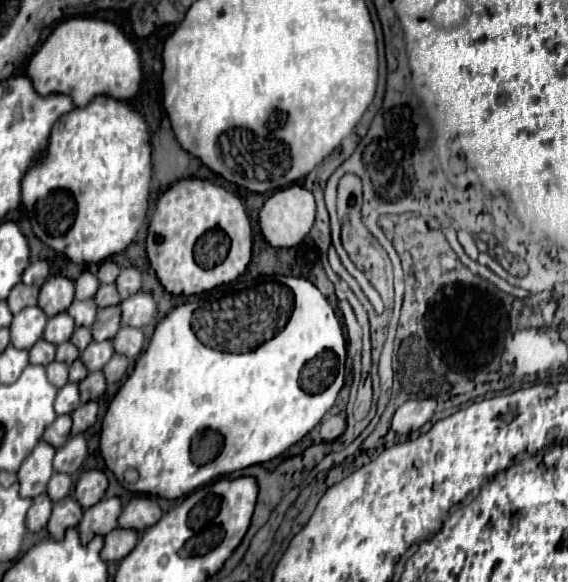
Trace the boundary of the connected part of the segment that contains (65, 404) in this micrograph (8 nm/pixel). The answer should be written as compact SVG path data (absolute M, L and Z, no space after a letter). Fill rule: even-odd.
M68 383L68 385L64 385L64 387L58 391L58 395L56 395L56 403L54 403L56 413L58 413L58 415L72 413L78 405L80 405L78 385L76 385L76 383Z

